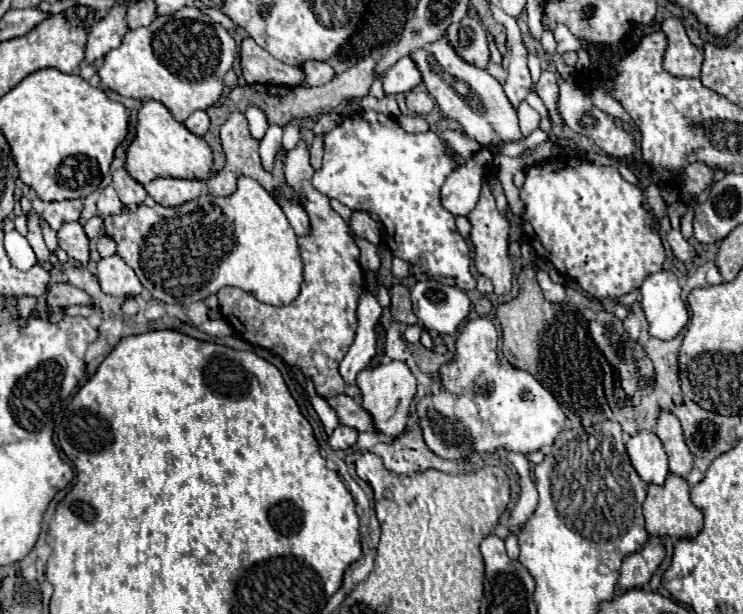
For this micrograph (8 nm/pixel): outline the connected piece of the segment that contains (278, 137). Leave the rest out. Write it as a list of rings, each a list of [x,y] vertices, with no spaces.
[[[272,124],[260,144],[260,158],[266,170],[272,170],[272,164],[274,164],[274,158],[280,146],[282,146],[282,126]]]

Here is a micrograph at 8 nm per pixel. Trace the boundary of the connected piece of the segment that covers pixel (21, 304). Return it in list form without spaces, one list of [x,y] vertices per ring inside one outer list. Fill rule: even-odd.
[[[25,296],[18,300],[18,311],[22,318],[27,318],[32,313],[36,304],[36,298]]]

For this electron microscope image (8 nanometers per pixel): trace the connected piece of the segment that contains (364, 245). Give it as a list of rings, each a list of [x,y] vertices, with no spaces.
[[[354,236],[354,240],[356,240],[358,248],[360,248],[360,266],[364,270],[374,270],[376,272],[380,268],[377,247],[374,244],[370,244],[368,240],[360,240],[356,236]]]

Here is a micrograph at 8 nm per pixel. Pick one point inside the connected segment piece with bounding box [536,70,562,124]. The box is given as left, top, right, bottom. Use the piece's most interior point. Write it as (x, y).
(547, 89)

